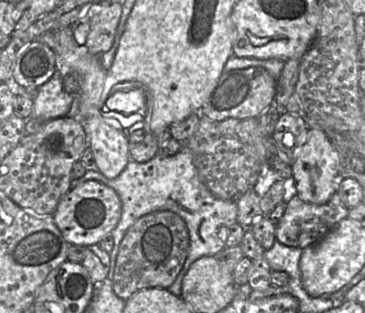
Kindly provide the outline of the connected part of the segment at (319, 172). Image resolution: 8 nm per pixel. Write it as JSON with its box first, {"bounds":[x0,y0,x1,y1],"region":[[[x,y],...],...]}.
{"bounds":[291,129,338,205],"region":[[[310,129],[307,140],[296,159],[291,163],[292,177],[295,180],[298,197],[304,202],[322,205],[337,192],[338,155],[326,134],[321,129]]]}

